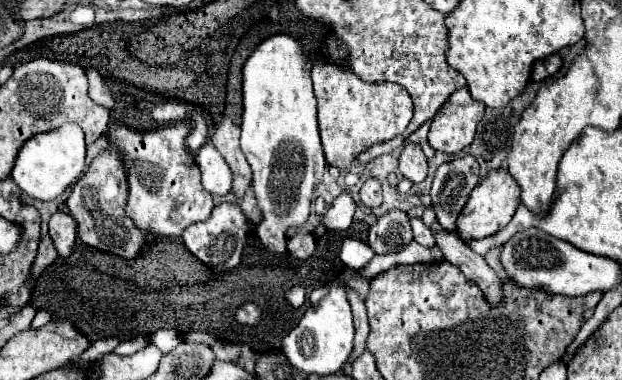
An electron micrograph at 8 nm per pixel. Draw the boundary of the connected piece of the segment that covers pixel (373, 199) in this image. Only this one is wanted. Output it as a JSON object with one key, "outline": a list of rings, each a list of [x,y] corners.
{"outline":[[[374,177],[366,179],[362,189],[360,189],[360,201],[362,205],[366,205],[368,209],[374,209],[382,203],[382,183]]]}

